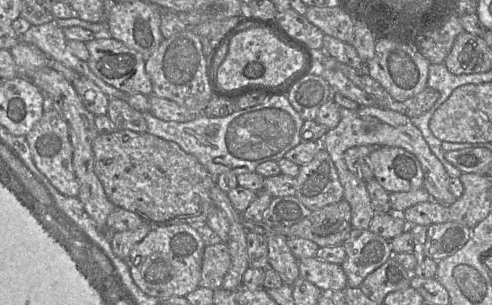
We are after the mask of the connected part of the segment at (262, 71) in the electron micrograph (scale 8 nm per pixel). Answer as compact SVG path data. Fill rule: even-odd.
M250 28L237 33L230 41L228 53L217 71L219 85L236 90L250 84L281 86L286 84L303 65L303 56L266 28Z

